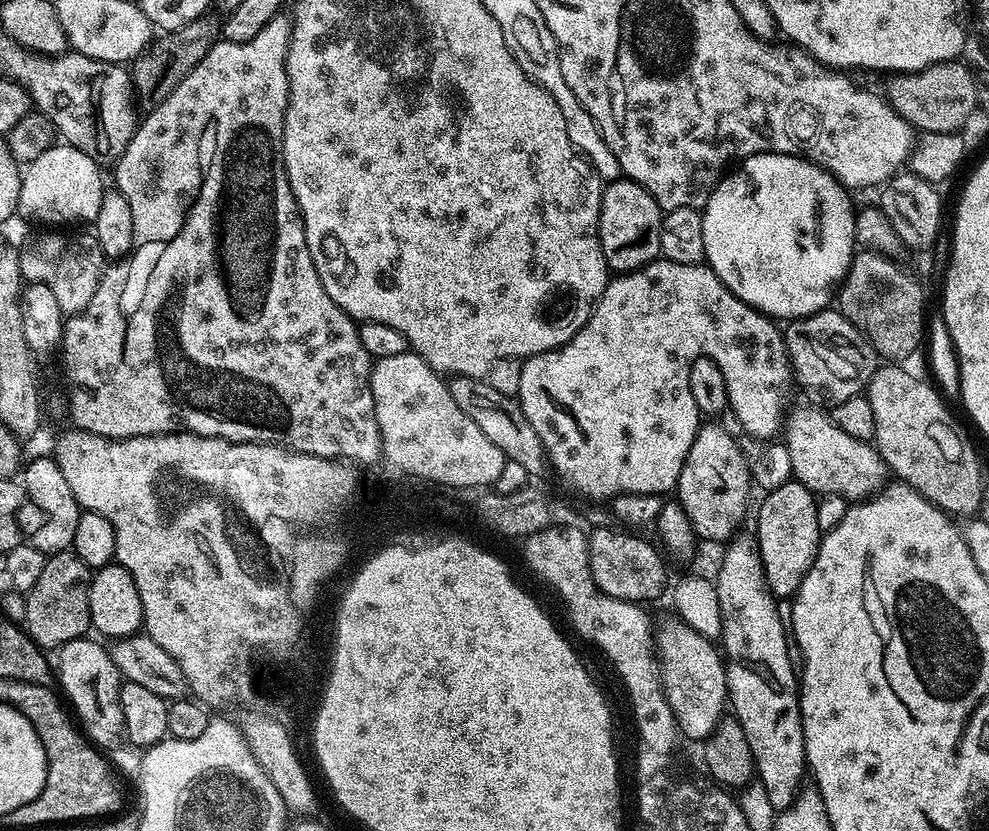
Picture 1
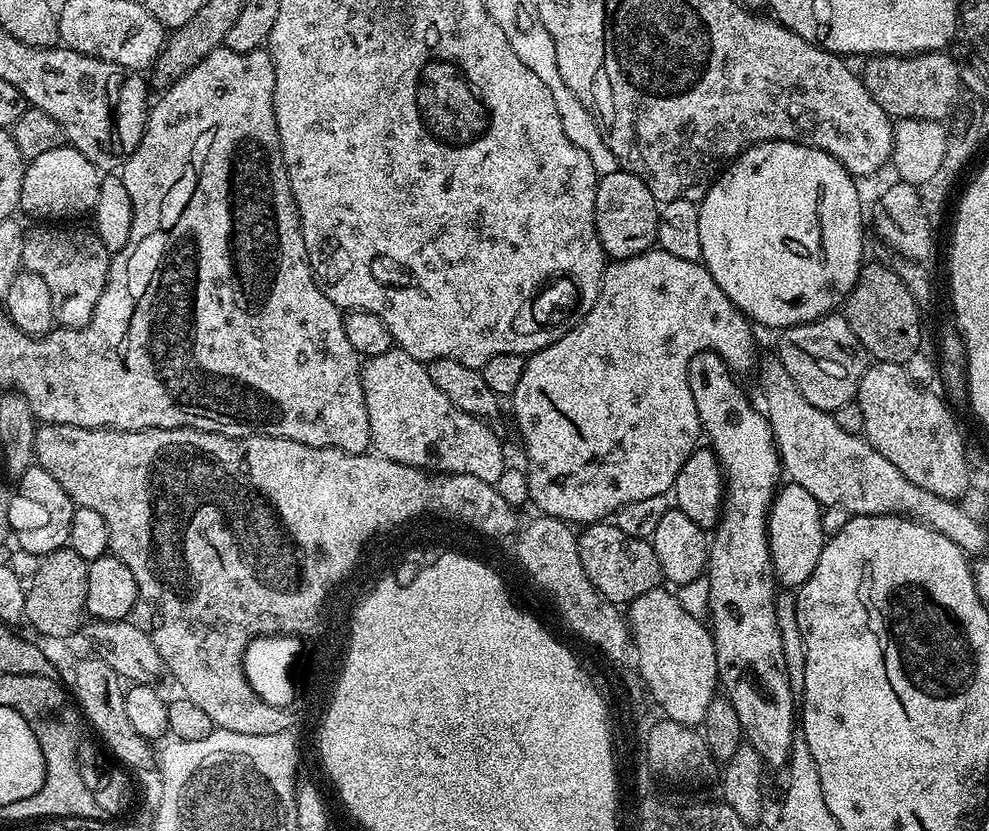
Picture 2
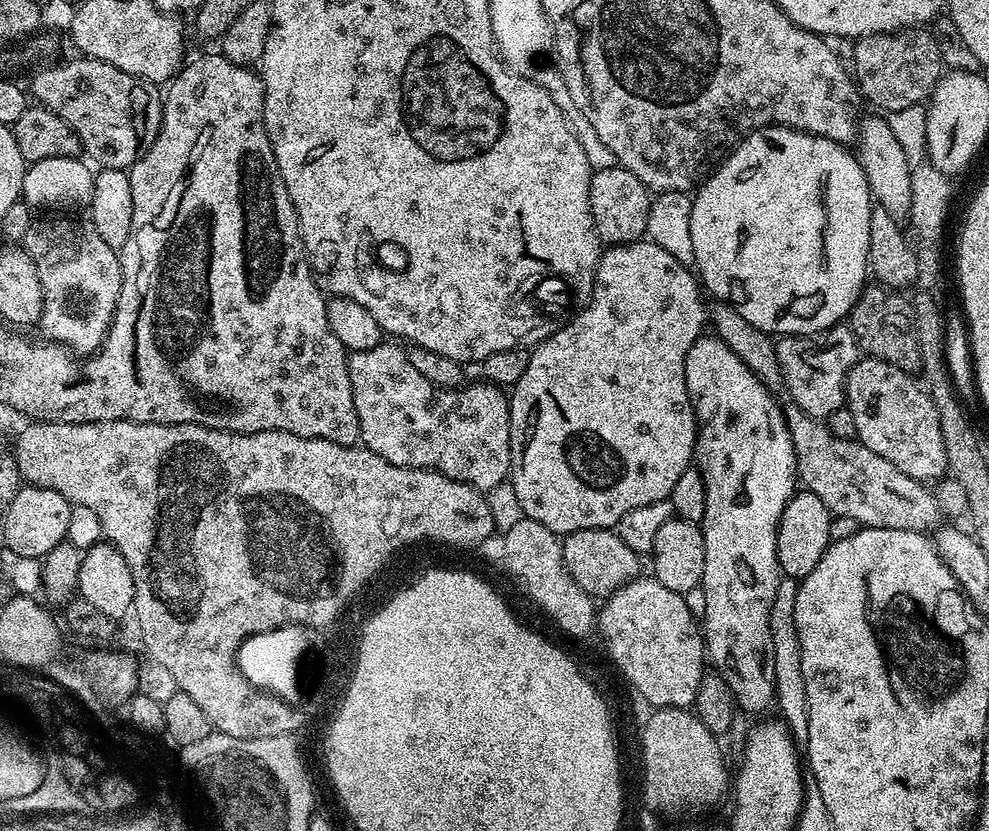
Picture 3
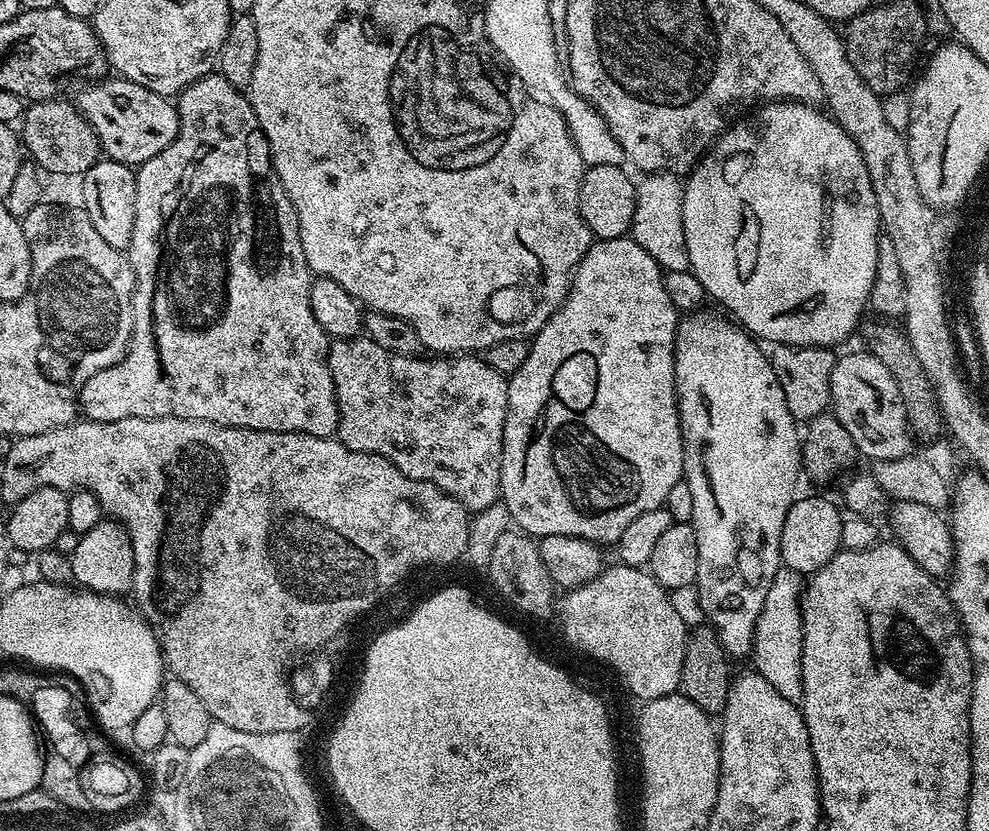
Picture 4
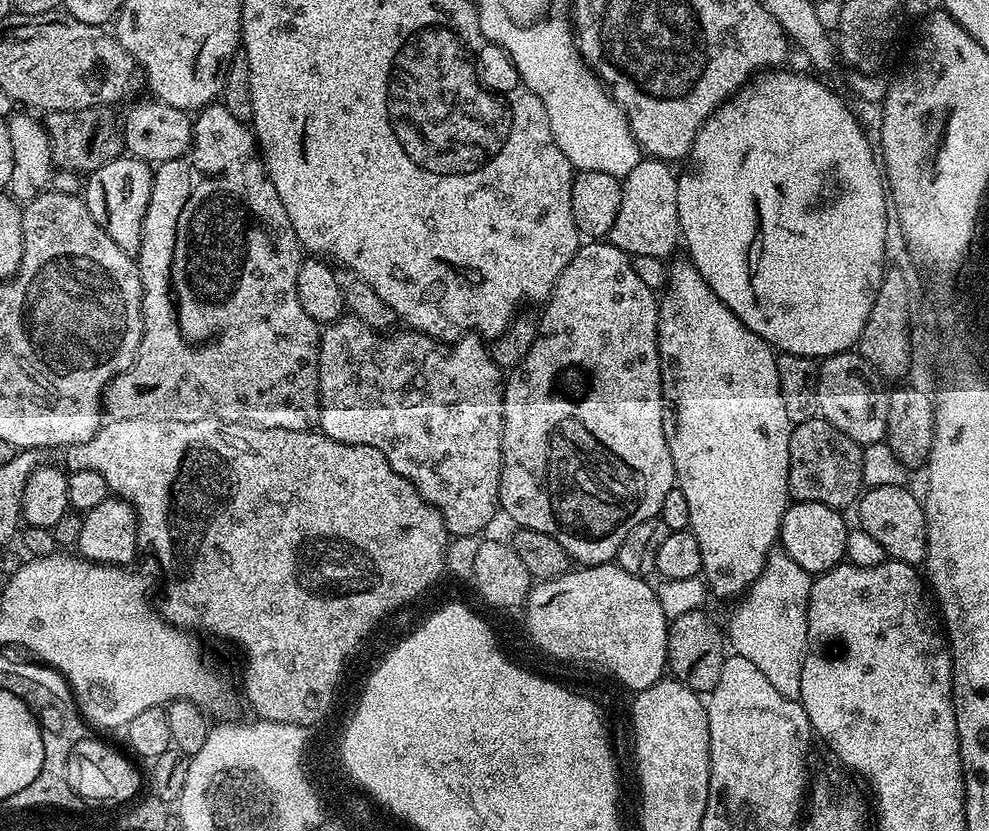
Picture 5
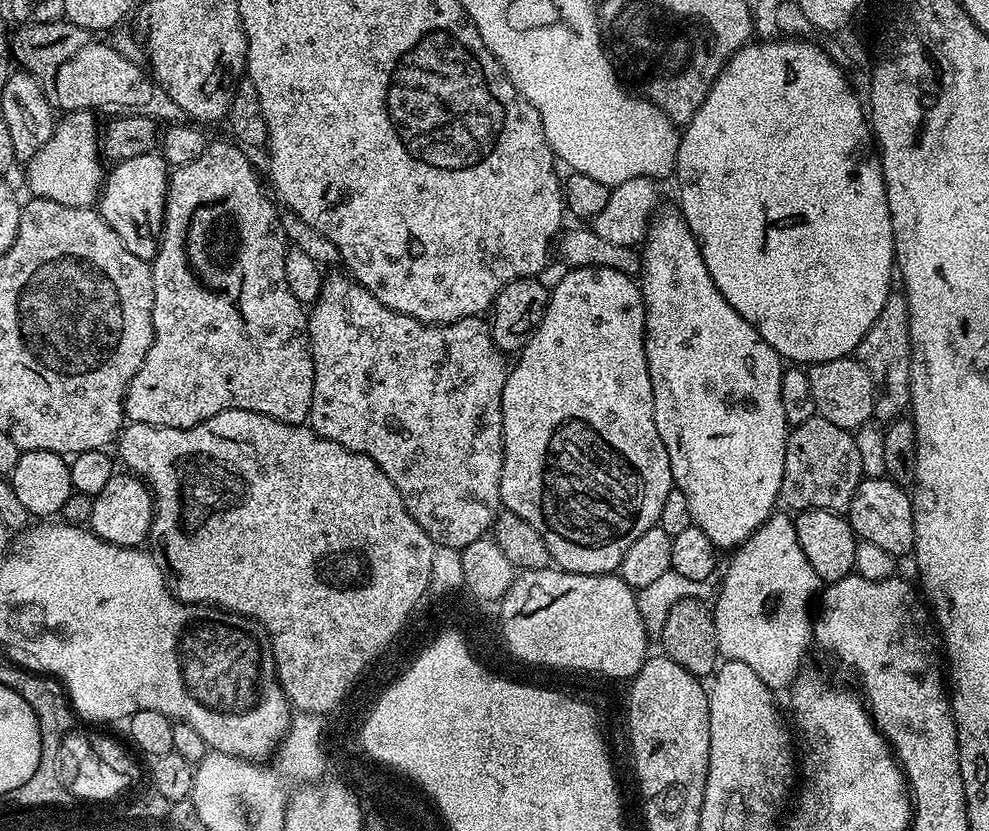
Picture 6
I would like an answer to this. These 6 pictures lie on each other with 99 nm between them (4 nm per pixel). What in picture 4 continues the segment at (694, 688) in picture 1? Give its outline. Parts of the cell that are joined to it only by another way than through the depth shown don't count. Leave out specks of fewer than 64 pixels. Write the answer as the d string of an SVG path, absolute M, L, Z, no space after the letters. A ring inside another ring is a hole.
M619 562L613 563L614 566L605 567L604 571L598 574L598 578L594 578L590 582L586 582L582 586L573 588L563 593L564 603L564 628L568 628L568 635L571 639L576 640L577 645L581 648L588 648L588 652L593 652L596 656L604 656L604 659L613 662L619 672L624 672L624 677L631 682L633 688L637 688L640 692L639 696L653 700L662 697L663 692L670 694L677 691L681 687L680 679L682 678L682 662L686 654L686 646L688 645L688 637L690 628L684 624L682 618L678 616L674 606L672 605L671 595L652 577L651 571L644 568L631 568Z

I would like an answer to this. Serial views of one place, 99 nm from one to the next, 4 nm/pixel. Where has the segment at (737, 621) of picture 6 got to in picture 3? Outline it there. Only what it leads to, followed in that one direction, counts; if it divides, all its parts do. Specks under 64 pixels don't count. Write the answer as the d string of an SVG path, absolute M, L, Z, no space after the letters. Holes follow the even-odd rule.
M792 578L781 579L778 586L778 594L774 594L774 606L770 614L770 626L772 627L772 637L774 638L774 682L776 683L775 707L780 707L779 715L788 730L792 734L792 739L797 745L804 746L808 742L808 699L806 698L806 682L802 678L802 658L800 657L800 643L798 642L798 630L794 626L794 598L796 597L797 581Z

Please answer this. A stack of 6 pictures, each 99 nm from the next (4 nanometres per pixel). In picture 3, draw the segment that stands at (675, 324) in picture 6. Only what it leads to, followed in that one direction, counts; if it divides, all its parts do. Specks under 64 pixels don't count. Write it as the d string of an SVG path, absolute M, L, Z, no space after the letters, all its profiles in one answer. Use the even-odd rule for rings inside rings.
M701 334L686 354L686 390L699 425L696 433L695 463L706 486L706 510L702 527L706 542L706 570L700 587L706 596L702 635L707 659L736 697L741 713L764 712L776 699L774 682L774 638L770 614L774 594L782 579L776 535L788 500L798 488L796 455L792 435L784 420L784 408L775 400L773 389L762 381L715 334Z

